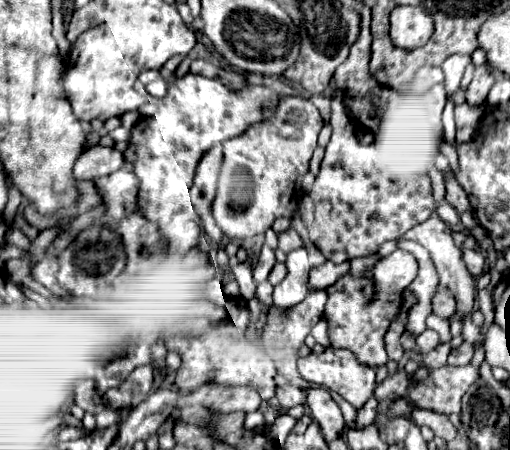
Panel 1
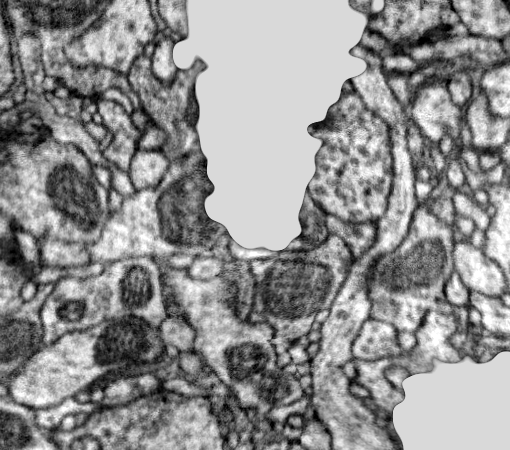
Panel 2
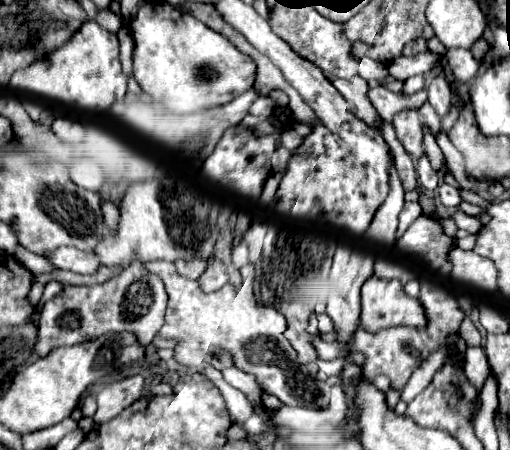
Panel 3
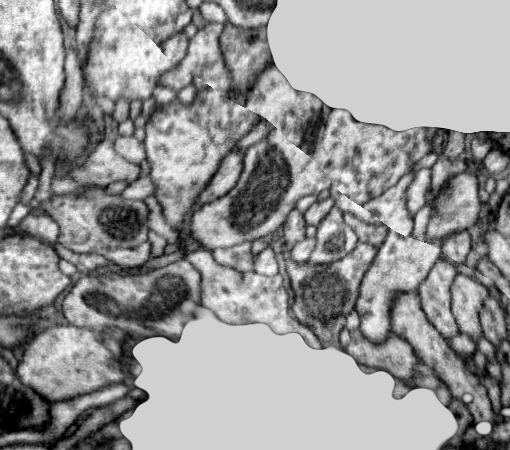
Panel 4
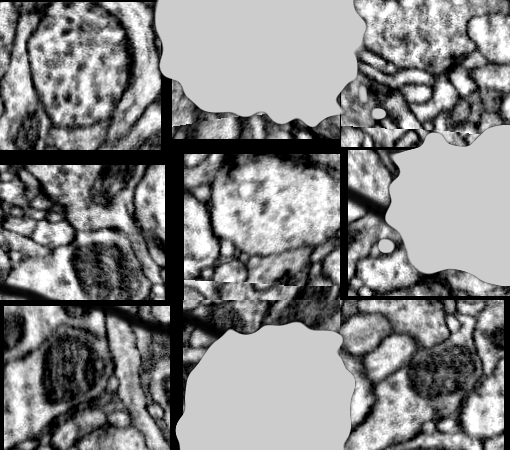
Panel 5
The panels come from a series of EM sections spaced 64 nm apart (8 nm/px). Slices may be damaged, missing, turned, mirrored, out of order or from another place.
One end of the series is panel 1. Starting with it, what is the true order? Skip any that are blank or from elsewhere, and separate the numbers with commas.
1, 4, 3, 2, 5

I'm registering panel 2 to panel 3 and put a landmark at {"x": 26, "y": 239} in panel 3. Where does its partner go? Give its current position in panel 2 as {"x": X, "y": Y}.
{"x": 36, "y": 231}

